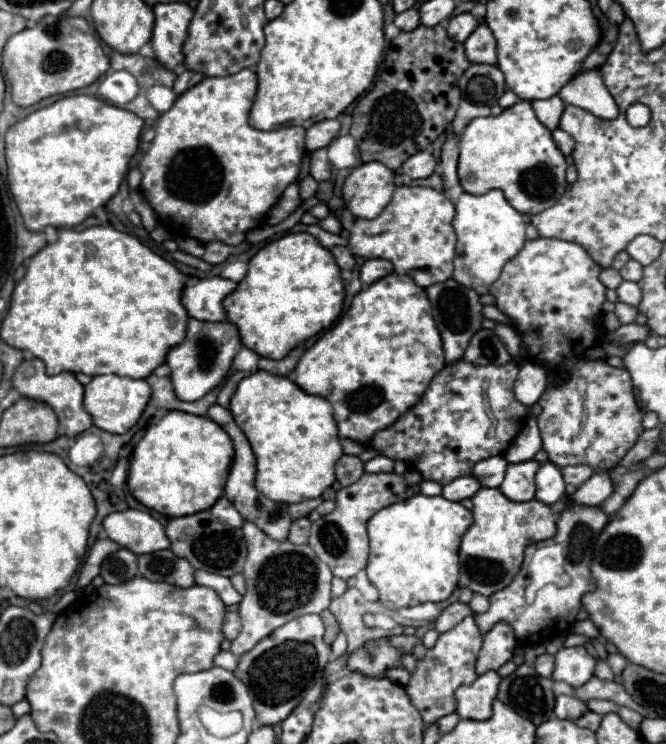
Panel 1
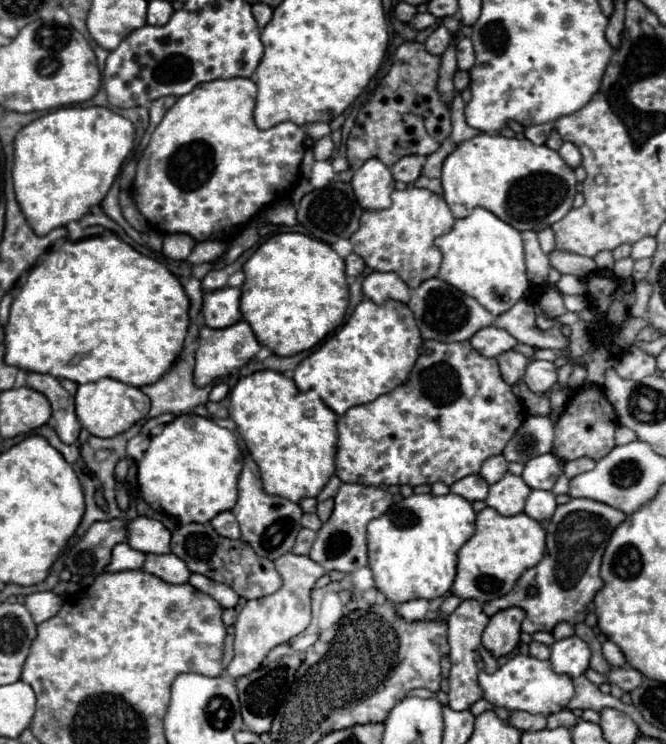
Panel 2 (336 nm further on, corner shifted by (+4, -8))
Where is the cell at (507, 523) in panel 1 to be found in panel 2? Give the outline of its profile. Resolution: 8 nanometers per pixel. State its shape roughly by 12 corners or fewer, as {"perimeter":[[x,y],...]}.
{"perimeter":[[483,508],[451,594],[489,602],[545,554],[527,514]]}

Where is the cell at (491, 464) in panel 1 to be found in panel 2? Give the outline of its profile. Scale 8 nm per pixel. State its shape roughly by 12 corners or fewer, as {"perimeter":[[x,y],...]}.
{"perimeter":[[503,456],[483,462],[481,476],[495,484],[507,474],[509,462]]}

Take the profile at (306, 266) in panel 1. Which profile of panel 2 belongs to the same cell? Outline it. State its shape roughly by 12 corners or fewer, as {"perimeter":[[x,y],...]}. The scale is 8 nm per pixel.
{"perimeter":[[275,234],[243,264],[243,320],[273,354],[343,324],[345,262]]}

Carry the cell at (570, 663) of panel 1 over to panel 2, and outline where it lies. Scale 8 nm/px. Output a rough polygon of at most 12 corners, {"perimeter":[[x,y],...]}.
{"perimeter":[[579,636],[551,646],[557,674],[575,678],[589,668],[591,650]]}

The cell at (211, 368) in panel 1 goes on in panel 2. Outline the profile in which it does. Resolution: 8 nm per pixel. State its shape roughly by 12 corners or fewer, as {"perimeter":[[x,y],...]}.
{"perimeter":[[245,320],[199,330],[195,386],[245,366],[261,344]]}

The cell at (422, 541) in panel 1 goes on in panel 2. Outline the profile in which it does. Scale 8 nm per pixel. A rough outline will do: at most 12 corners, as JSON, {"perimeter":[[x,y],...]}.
{"perimeter":[[413,494],[367,526],[391,602],[445,596],[475,512]]}

